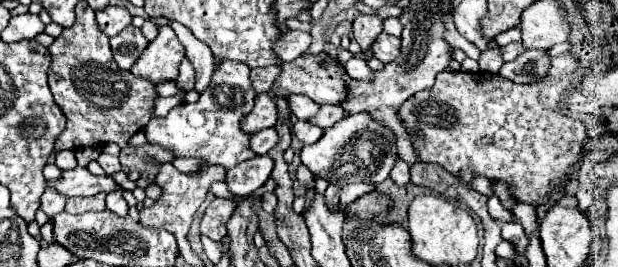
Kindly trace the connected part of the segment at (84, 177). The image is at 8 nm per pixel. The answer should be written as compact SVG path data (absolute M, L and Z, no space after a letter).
M75 167L73 171L63 171L63 181L47 183L47 187L53 187L67 197L87 197L87 195L97 195L97 193L117 191L117 183L113 177L109 177L109 175L97 177L85 167Z

